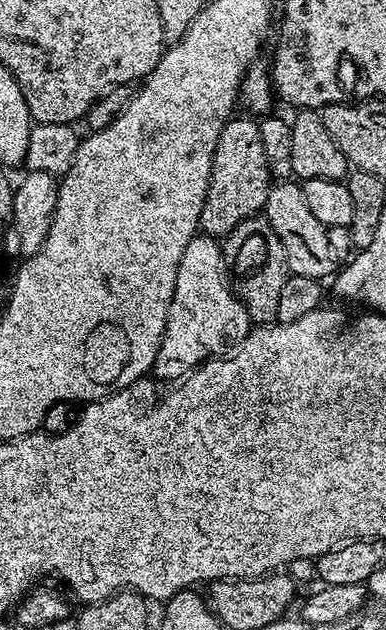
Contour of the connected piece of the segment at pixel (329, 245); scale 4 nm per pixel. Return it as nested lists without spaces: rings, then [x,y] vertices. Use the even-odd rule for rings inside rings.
[[[277,180],[268,190],[262,213],[286,251],[289,274],[297,273],[317,279],[331,278],[349,260],[353,252],[349,227],[330,227],[326,223],[318,223],[318,219],[310,215],[304,190],[295,180]]]

